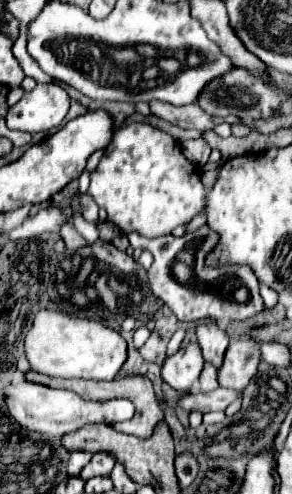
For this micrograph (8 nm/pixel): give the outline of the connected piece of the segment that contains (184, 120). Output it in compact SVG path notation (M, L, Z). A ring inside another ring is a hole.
M152 99L148 105L150 105L150 111L154 115L158 115L158 117L162 117L162 119L166 119L166 121L182 127L182 129L200 129L200 131L206 131L206 129L214 129L222 121L226 121L226 123L238 121L236 115L226 117L226 119L216 119L216 117L204 113L196 103L176 107L176 105Z

